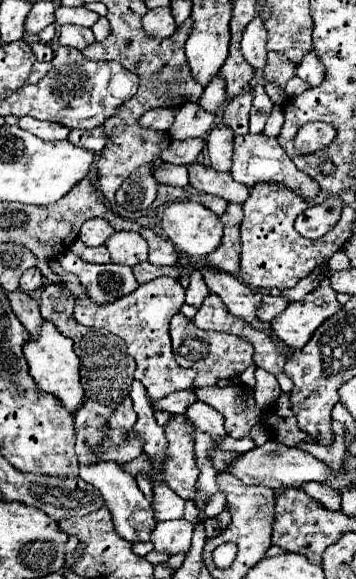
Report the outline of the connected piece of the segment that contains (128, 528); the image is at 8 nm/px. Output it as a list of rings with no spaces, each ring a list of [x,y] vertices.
[[[99,461],[93,465],[79,465],[79,477],[93,485],[95,489],[101,491],[105,503],[109,505],[109,511],[113,515],[115,521],[115,529],[117,533],[129,541],[129,543],[139,543],[139,541],[149,541],[149,533],[155,529],[155,519],[153,519],[153,509],[149,505],[149,501],[145,499],[145,495],[139,491],[137,481],[133,475],[125,473],[123,467],[119,463],[111,463],[111,461]]]

